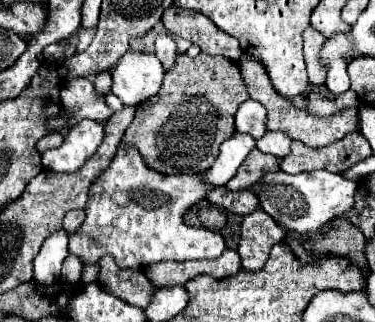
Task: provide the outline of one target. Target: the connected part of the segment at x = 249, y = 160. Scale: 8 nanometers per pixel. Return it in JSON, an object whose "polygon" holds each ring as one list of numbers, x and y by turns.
{"polygon":[[253,148,253,150,249,152,249,156,245,158,245,162,239,166,237,174,227,182,225,188,233,190,233,192,245,190,245,188,249,188,253,182,257,182,265,170,279,170,277,158,273,158,273,156,269,156,269,154,261,154,257,148]]}

